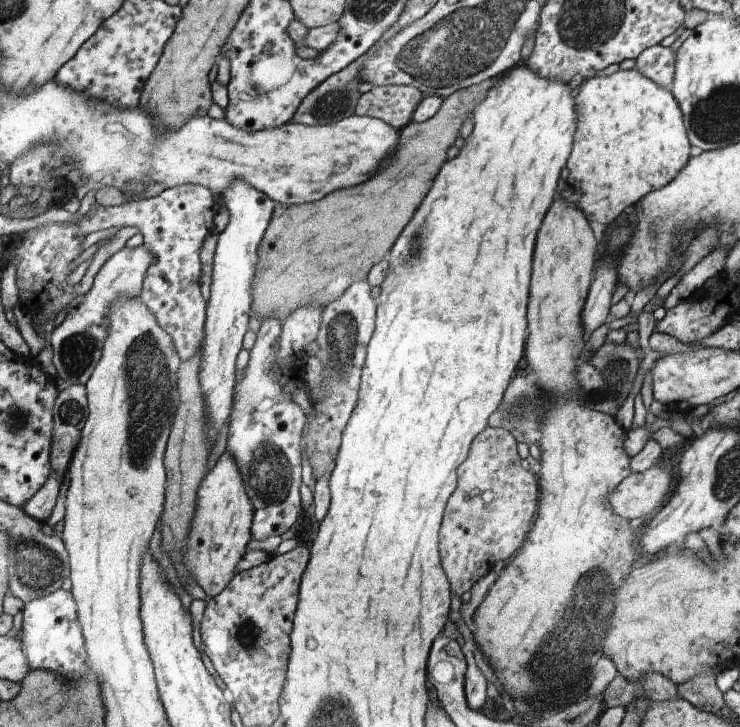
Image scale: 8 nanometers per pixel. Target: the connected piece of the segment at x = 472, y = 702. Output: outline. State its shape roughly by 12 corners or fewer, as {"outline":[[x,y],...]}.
{"outline":[[457,641],[467,660],[466,702],[480,711],[486,702],[488,681],[477,666],[474,653]]}

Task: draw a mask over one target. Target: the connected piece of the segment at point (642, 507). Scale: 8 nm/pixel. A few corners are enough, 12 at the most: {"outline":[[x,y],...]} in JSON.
{"outline":[[655,464],[622,480],[616,516],[632,520],[660,510],[672,486]]}

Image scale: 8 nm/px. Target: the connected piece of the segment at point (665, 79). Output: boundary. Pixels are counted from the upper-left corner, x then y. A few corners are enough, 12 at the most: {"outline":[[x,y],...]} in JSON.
{"outline":[[660,44],[636,59],[635,69],[662,88],[673,83],[676,52]]}

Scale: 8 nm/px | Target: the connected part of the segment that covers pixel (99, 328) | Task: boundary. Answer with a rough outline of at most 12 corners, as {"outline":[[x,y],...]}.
{"outline":[[144,245],[105,262],[48,335],[57,380],[85,386],[114,302],[140,298]]}

